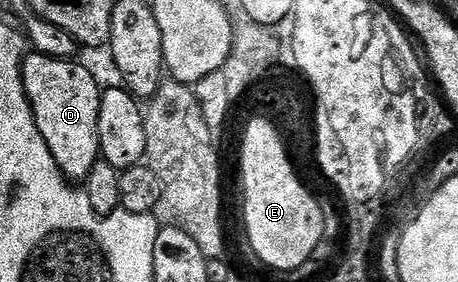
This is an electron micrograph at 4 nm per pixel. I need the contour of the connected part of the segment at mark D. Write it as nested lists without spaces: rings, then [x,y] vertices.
[[[30,54],[22,61],[22,81],[36,118],[36,126],[52,150],[52,158],[71,182],[85,181],[92,166],[99,163],[98,119],[102,92],[94,76],[73,59],[57,60],[51,56]]]

